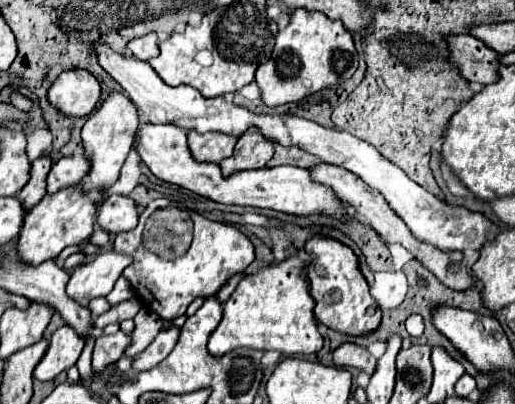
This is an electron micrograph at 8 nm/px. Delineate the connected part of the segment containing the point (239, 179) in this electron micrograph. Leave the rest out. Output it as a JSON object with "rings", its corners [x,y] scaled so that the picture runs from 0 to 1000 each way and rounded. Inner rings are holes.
{"rings":[[[278,307],[270,317],[270,366],[266,366],[274,396],[289,411],[289,421],[320,450],[355,460],[371,475],[383,475],[398,490],[410,490],[417,500],[433,505],[464,505],[464,510],[499,510],[499,515],[526,515],[538,525],[557,530],[639,530],[647,540],[670,540],[670,515],[658,500],[658,490],[647,480],[643,465],[631,465],[627,455],[616,455],[604,446],[600,426],[581,411],[534,411],[534,416],[499,416],[499,421],[468,421],[452,426],[449,436],[433,436],[425,406],[414,401],[383,401],[367,371],[363,332],[359,322],[320,307]]]}

